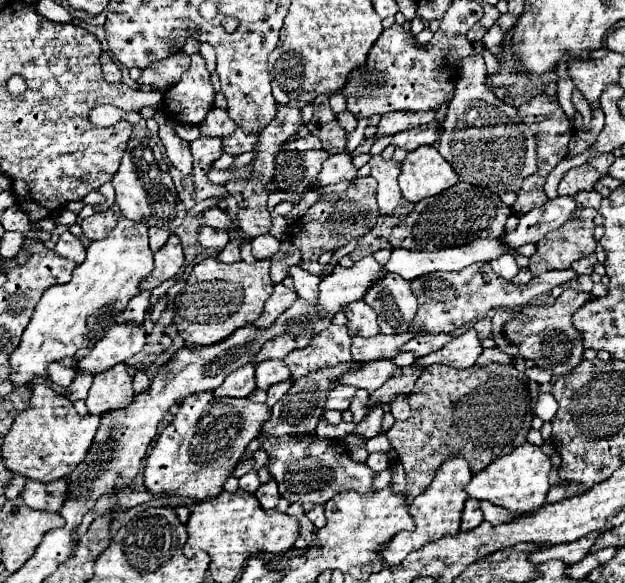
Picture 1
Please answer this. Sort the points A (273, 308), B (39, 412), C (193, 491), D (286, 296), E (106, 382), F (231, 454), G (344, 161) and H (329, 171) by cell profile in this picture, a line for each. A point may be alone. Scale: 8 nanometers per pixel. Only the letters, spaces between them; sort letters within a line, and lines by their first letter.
A D
B
C F
E
G H

